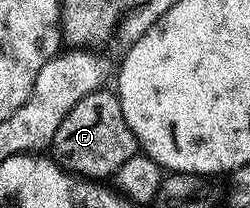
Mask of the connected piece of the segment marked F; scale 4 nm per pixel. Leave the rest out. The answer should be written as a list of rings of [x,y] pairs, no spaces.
[[[109,88],[83,96],[83,100],[63,116],[63,124],[59,124],[59,132],[55,132],[51,147],[51,157],[57,165],[71,174],[94,180],[112,179],[118,168],[138,152],[135,132],[131,132],[127,120],[123,120],[123,108],[116,93]]]

